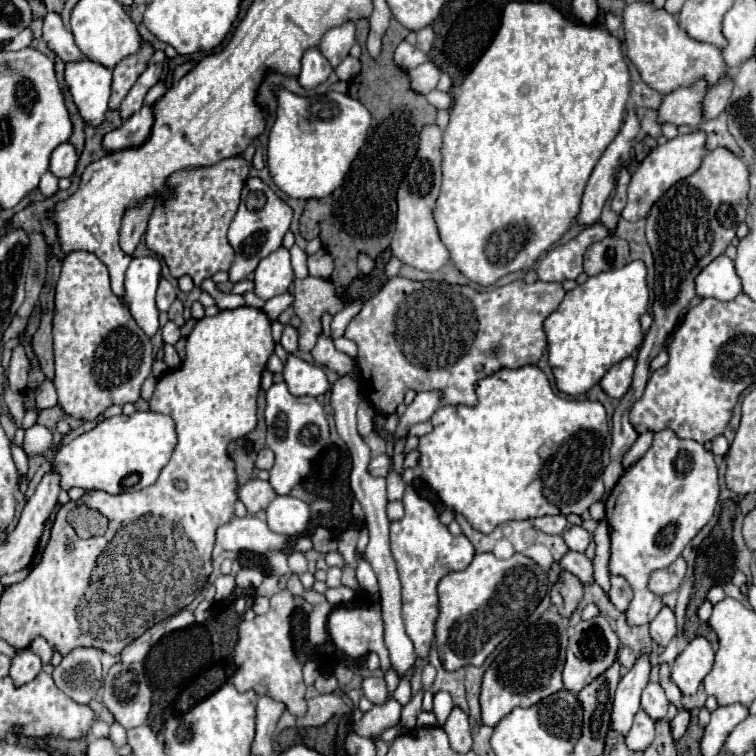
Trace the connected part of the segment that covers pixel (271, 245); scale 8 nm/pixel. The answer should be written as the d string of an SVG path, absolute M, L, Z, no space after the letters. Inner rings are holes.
M249 178L243 186L243 192L241 192L241 206L229 226L229 234L227 234L227 240L235 252L235 258L233 258L233 264L231 268L227 270L229 274L229 280L235 284L243 278L247 278L255 268L257 264L269 256L271 252L275 252L279 246L281 246L281 240L283 240L283 234L289 230L289 224L291 224L291 218L293 218L293 210L275 196L275 192L263 184L259 178ZM251 192L261 192L265 196L265 206L263 208L249 208L247 206L247 198Z

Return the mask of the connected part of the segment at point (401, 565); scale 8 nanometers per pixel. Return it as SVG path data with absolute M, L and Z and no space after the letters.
M413 486L405 488L403 506L405 506L403 520L391 522L391 552L397 562L397 570L403 586L403 622L407 636L413 640L417 656L427 658L435 638L435 622L439 612L437 584L449 572L465 570L475 556L475 548L467 536L463 534L453 536L447 530L447 526L441 524L433 504L421 498L413 490Z

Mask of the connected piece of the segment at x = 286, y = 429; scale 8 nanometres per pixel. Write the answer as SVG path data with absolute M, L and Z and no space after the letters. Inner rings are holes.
M273 384L267 390L265 406L267 424L267 448L275 454L275 464L269 470L269 484L277 496L287 496L313 472L313 460L329 446L329 424L323 406L311 398L297 398L289 394L287 384Z

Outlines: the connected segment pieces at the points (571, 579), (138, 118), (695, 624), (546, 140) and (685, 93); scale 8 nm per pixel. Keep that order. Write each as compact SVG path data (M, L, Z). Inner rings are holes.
M561 572L557 584L551 588L551 604L565 618L571 618L573 610L583 598L583 584L571 572Z
M145 104L137 114L133 114L129 120L125 120L121 124L121 128L105 134L105 138L103 138L105 148L111 152L119 152L125 148L139 148L149 138L153 120L155 120L153 106Z
M727 500L727 502L723 504L723 510L721 510L721 516L719 516L717 526L715 526L713 532L703 540L703 544L701 544L701 548L699 548L699 556L697 556L697 562L695 562L695 592L693 592L693 596L691 596L691 602L689 602L689 606L687 606L687 616L685 616L685 640L693 640L693 638L697 638L697 636L707 638L709 642L715 642L715 640L717 640L713 628L697 618L697 610L699 610L699 606L705 602L705 596L707 596L709 588L711 588L713 584L717 584L717 586L727 584L727 582L731 580L733 572L735 572L735 544L733 544L733 540L731 540L735 508L737 508L737 504L735 504L733 500Z
M509 2L505 6L503 22L497 36L491 42L491 46L485 50L481 60L475 64L475 68L463 80L451 108L451 120L443 130L443 146L441 146L443 182L441 182L441 194L433 210L433 218L439 228L441 242L449 250L451 262L465 278L481 286L491 286L509 272L529 270L535 264L535 260L569 230L569 226L575 222L585 184L597 160L603 156L605 148L613 142L613 138L621 128L623 112L627 108L627 98L629 98L629 70L621 52L621 42L613 38L603 26L583 26L565 20L555 8L543 2Z
M699 78L695 84L677 88L663 96L663 104L659 108L659 122L671 122L675 126L699 126L703 122L701 116L701 100L705 98L709 84L705 78Z

